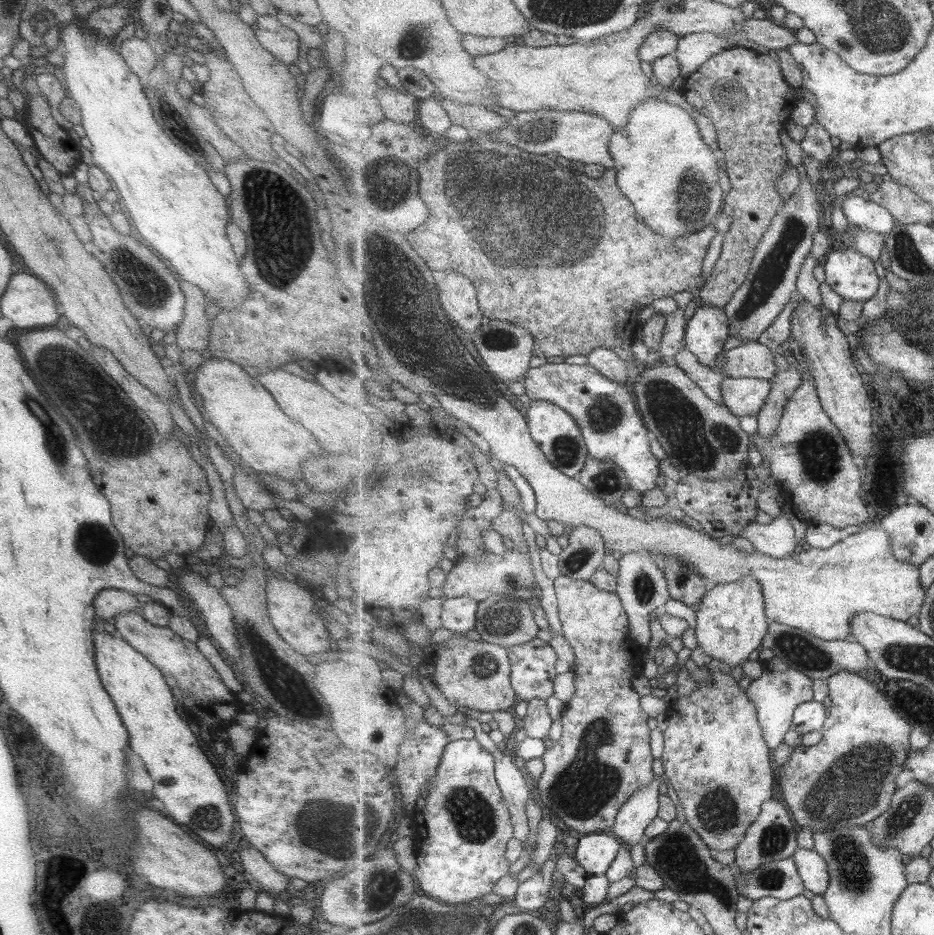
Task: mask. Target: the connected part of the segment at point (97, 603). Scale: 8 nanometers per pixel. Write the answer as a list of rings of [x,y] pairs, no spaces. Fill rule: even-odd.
[[[107,588],[99,590],[97,596],[91,600],[93,611],[104,621],[110,621],[119,612],[137,611],[141,606],[135,595],[126,590]]]

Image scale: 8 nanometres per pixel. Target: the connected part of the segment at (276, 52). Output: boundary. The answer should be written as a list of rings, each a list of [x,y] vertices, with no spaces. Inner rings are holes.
[[[257,15],[251,30],[259,44],[281,63],[296,64],[299,38],[289,28],[281,25],[273,15]]]

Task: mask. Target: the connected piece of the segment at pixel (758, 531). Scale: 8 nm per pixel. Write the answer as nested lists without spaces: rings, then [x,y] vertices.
[[[780,514],[769,524],[759,524],[756,522],[751,523],[741,534],[741,537],[745,537],[755,545],[755,549],[759,552],[762,552],[765,555],[770,555],[775,559],[785,559],[793,555],[797,544],[801,544],[800,541],[797,541],[797,535],[795,527],[793,527],[793,522],[785,514]]]

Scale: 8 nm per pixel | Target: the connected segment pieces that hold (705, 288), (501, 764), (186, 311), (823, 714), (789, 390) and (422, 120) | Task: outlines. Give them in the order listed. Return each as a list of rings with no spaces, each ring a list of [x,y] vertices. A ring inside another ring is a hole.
[[[743,46],[725,49],[711,57],[685,80],[682,92],[691,105],[702,110],[715,124],[731,182],[722,209],[731,217],[731,226],[725,233],[723,250],[711,276],[697,292],[702,304],[724,309],[746,281],[759,243],[783,203],[787,203],[777,192],[776,184],[777,176],[789,164],[781,132],[801,101],[795,98],[793,88],[786,82],[775,54],[763,54]]]
[[[481,728],[476,731],[477,738],[487,738],[485,746],[494,752],[496,758],[496,779],[502,788],[504,800],[510,808],[512,821],[515,827],[514,838],[518,839],[522,844],[527,842],[531,828],[529,828],[529,818],[527,818],[527,810],[525,804],[531,796],[531,789],[527,785],[527,779],[523,770],[513,762],[511,753],[508,750],[500,749],[500,747],[489,740],[491,736],[487,732],[483,732]]]
[[[179,280],[179,289],[184,294],[183,318],[174,333],[175,344],[181,350],[201,352],[210,338],[210,320],[205,317],[208,300],[199,288]]]
[[[810,701],[801,704],[795,712],[794,722],[784,742],[791,747],[797,748],[803,744],[803,736],[807,732],[822,731],[828,717],[828,711],[822,702]]]
[[[793,364],[788,370],[780,370],[772,379],[772,389],[765,406],[756,416],[759,419],[758,432],[764,437],[775,435],[779,429],[781,419],[785,414],[785,407],[795,391],[803,384],[802,372]]]
[[[437,96],[419,104],[417,128],[435,138],[440,138],[454,124]]]

